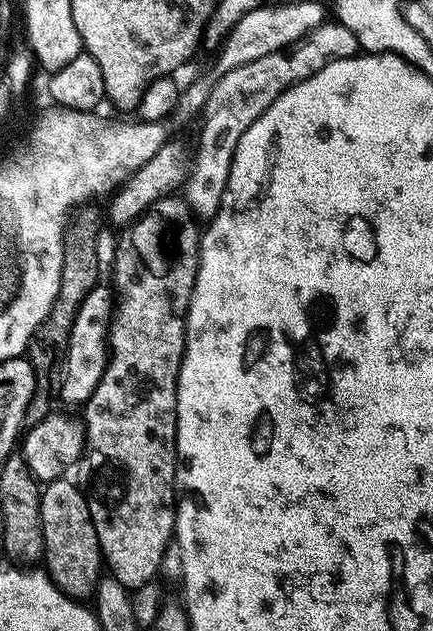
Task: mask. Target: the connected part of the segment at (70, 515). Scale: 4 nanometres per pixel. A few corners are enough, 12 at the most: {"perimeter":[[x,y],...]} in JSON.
{"perimeter":[[41,487],[44,570],[67,599],[97,591],[104,563],[88,498]]}

